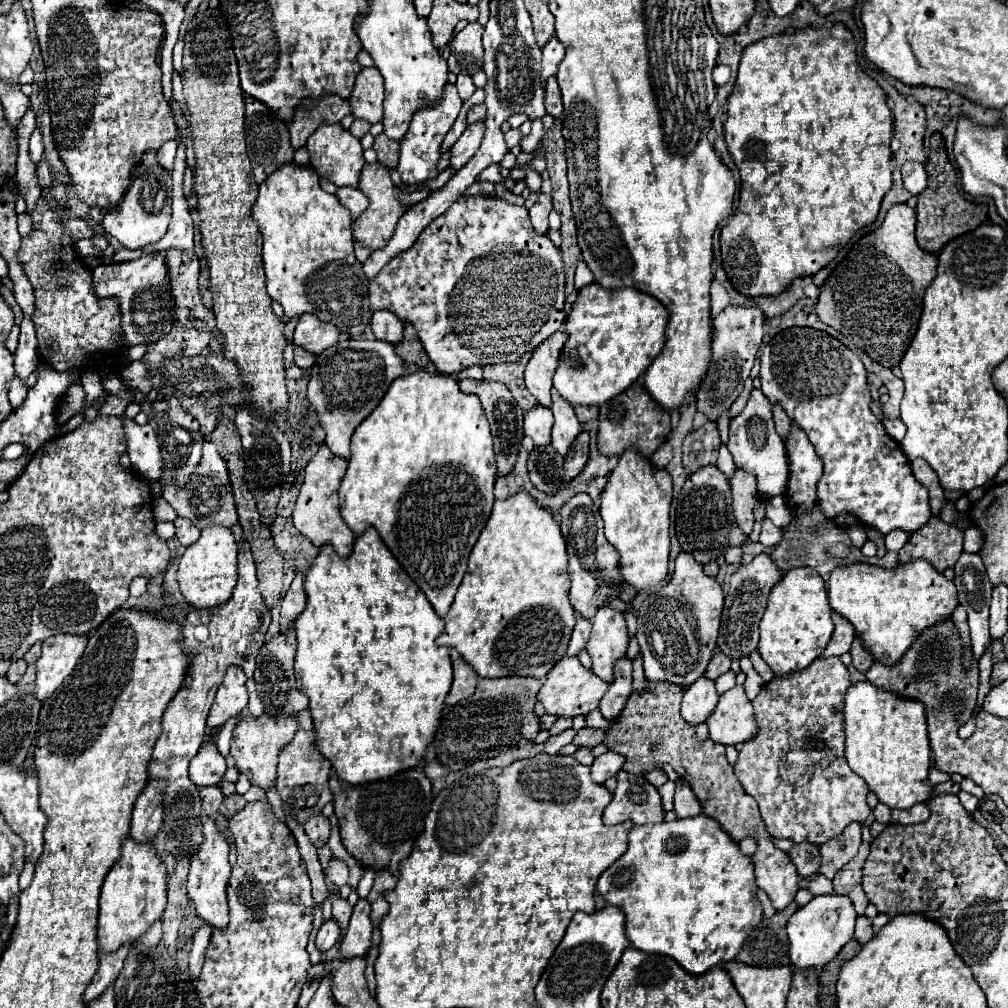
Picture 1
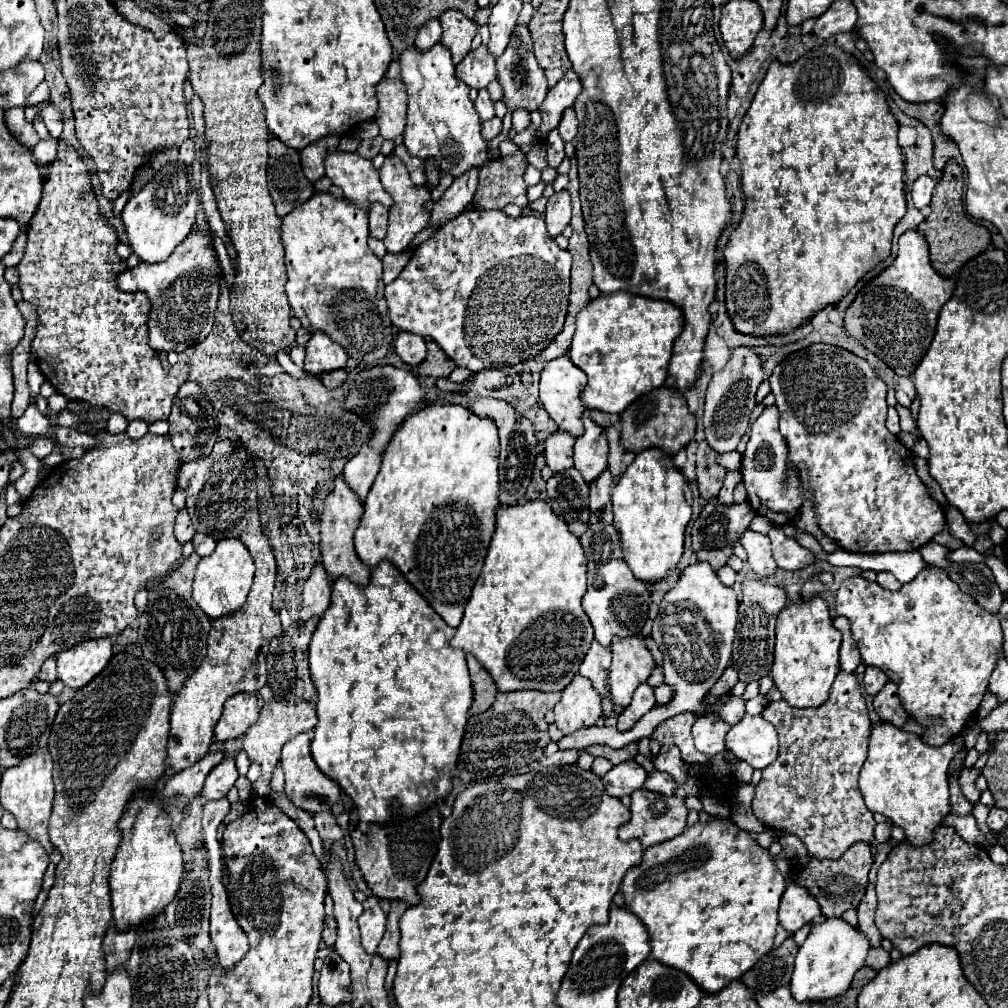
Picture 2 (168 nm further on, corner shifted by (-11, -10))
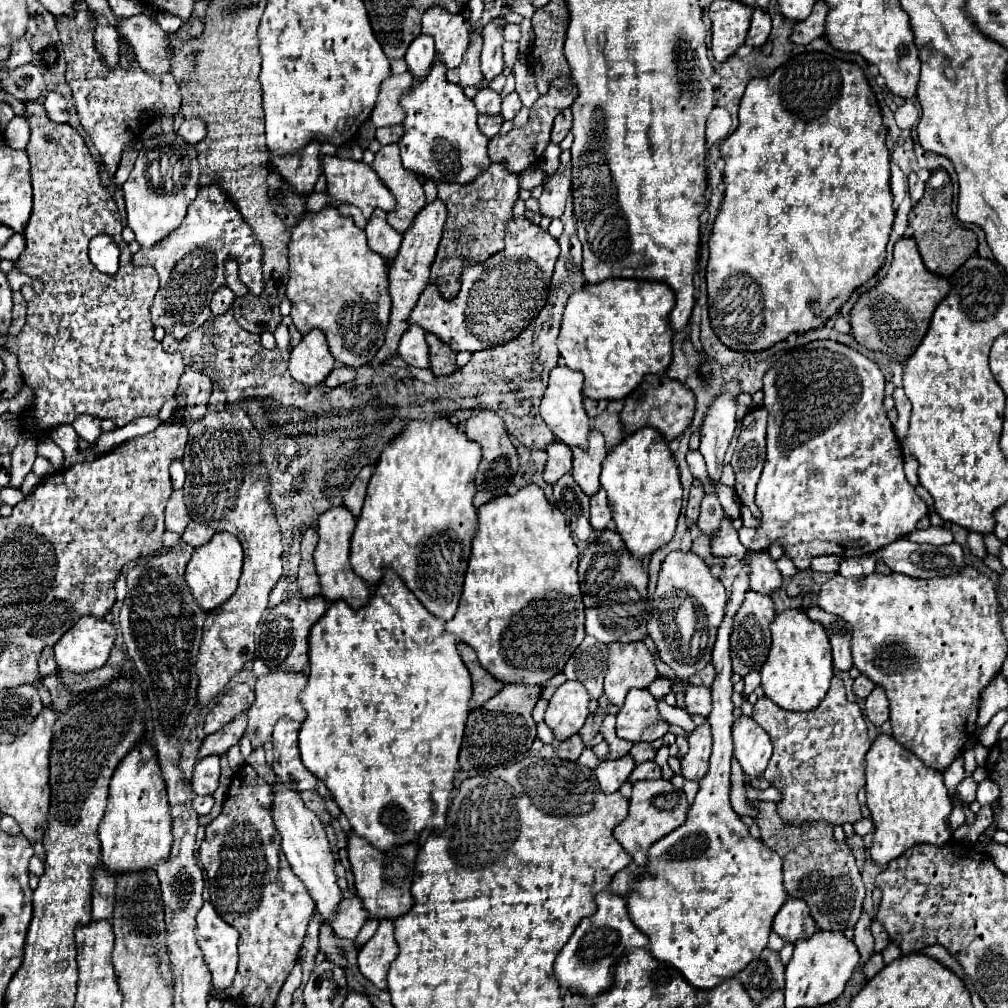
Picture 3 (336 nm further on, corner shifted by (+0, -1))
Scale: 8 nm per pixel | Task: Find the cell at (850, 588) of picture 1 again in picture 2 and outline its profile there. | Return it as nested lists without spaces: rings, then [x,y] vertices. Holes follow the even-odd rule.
[[[936,566],[924,568],[912,582],[904,584],[896,592],[882,588],[878,582],[868,582],[866,578],[850,578],[838,588],[836,614],[850,620],[852,636],[860,648],[864,664],[880,668],[892,682],[898,684],[898,696],[904,708],[914,720],[928,728],[928,732],[922,736],[924,742],[942,746],[960,734],[982,702],[990,672],[996,664],[996,652],[1002,646],[998,616],[980,610],[972,596],[964,594],[956,582],[952,582],[950,576]]]

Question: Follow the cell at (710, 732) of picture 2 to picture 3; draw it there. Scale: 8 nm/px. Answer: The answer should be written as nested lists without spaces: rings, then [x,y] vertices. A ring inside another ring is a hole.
[[[709,723],[699,725],[689,735],[689,751],[681,759],[681,775],[689,781],[701,781],[709,769],[711,757],[711,729]]]

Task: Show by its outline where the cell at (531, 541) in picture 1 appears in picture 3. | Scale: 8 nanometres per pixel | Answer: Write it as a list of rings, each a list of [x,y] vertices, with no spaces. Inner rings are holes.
[[[537,485],[521,487],[515,495],[501,495],[477,509],[479,529],[473,539],[471,561],[459,609],[445,629],[471,645],[483,669],[503,683],[543,685],[561,673],[567,659],[585,637],[585,605],[577,581],[579,549],[569,533],[565,515],[553,507]]]

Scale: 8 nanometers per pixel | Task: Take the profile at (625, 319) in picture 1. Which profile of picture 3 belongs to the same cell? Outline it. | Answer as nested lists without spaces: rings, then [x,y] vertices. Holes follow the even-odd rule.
[[[609,277],[595,285],[585,285],[567,301],[557,339],[559,355],[569,369],[577,369],[585,377],[583,395],[591,399],[625,399],[645,375],[663,375],[673,355],[673,329],[669,327],[669,313],[675,305],[675,295],[669,285],[661,281],[637,281]]]

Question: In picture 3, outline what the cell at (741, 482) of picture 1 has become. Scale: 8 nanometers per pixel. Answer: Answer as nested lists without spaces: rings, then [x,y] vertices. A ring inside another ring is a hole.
[[[767,551],[757,553],[757,557],[753,557],[749,577],[751,577],[751,589],[757,593],[767,593],[767,595],[777,591],[783,581],[775,561],[769,557]]]

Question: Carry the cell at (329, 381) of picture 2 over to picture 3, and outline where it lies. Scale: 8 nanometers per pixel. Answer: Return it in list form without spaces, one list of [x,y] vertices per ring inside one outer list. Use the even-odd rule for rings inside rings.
[[[335,365],[335,369],[329,373],[325,385],[327,387],[339,387],[339,385],[345,385],[345,383],[349,383],[353,379],[355,379],[355,371],[353,369],[349,369],[345,365]]]

